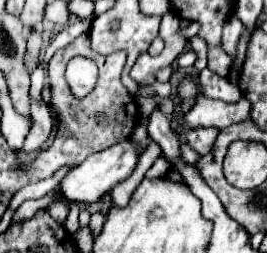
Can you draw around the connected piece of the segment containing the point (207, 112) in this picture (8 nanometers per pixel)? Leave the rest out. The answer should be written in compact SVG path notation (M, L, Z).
M199 97L197 103L185 113L185 123L189 127L217 127L225 129L227 125L249 121L251 119L251 103L241 97L237 103L215 101L207 97Z

